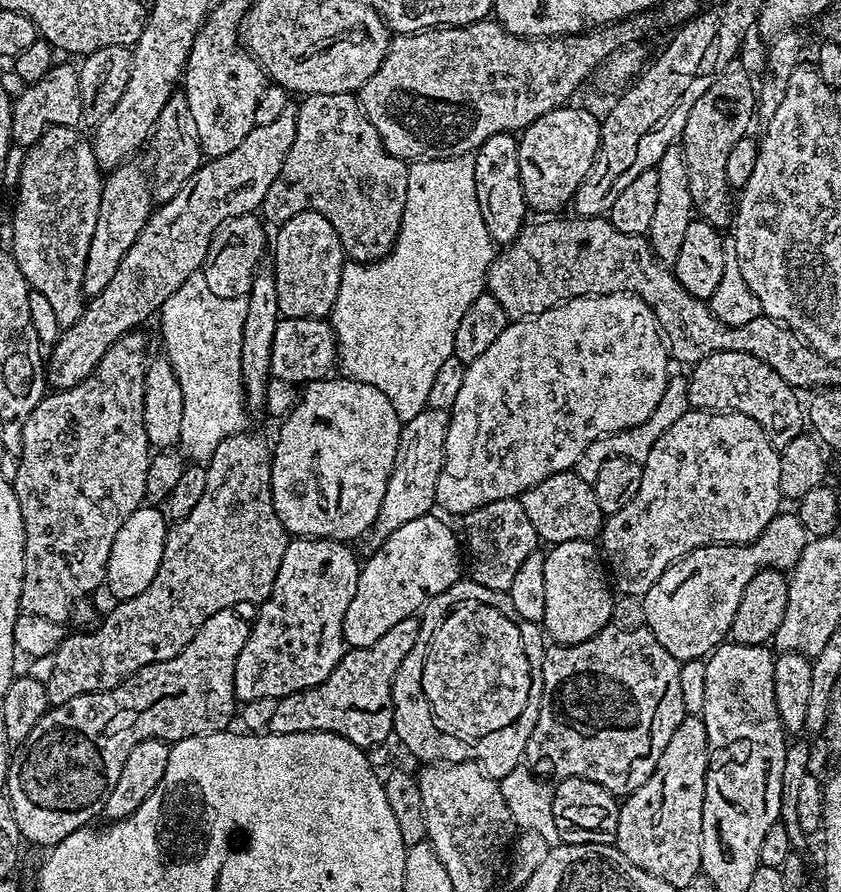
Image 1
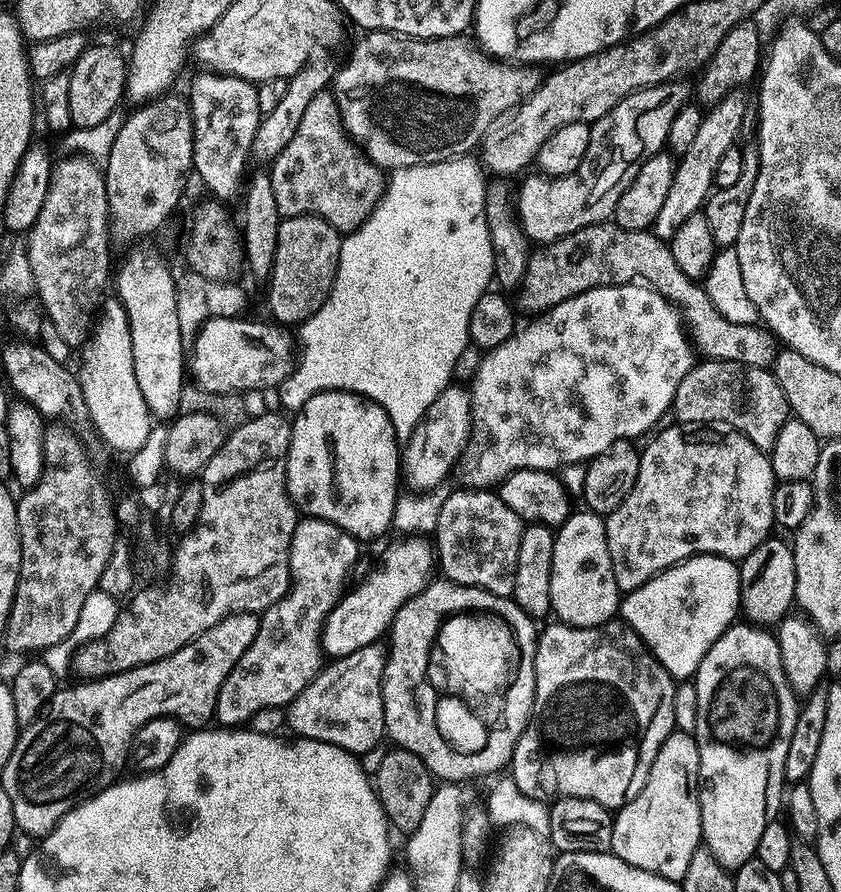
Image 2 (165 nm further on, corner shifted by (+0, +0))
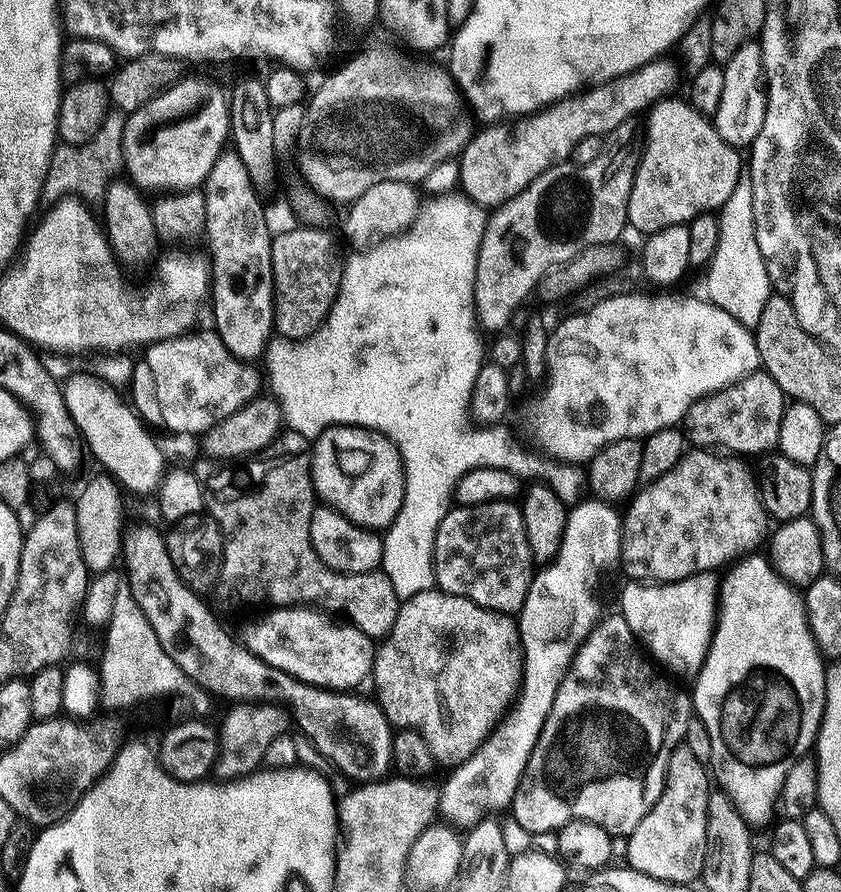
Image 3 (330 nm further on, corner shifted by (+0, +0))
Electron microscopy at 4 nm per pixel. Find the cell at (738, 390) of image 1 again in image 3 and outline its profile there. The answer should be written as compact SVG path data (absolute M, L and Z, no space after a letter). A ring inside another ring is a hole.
M757 370L743 375L740 379L725 385L724 388L717 389L716 392L709 393L708 396L695 400L688 407L686 415L686 425L700 440L705 440L705 445L721 444L721 449L732 454L744 454L740 452L766 452L771 453L778 445L778 430L782 422L782 414L786 407L786 397L784 391L770 378L767 372Z

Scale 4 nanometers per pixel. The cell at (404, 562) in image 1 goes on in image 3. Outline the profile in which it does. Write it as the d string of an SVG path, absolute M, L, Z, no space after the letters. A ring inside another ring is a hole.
M276 606L273 609L265 614L261 624L252 625L242 636L243 643L264 663L298 681L331 690L356 690L364 679L369 679L377 649L374 640L354 623L332 624L327 611L312 606Z

